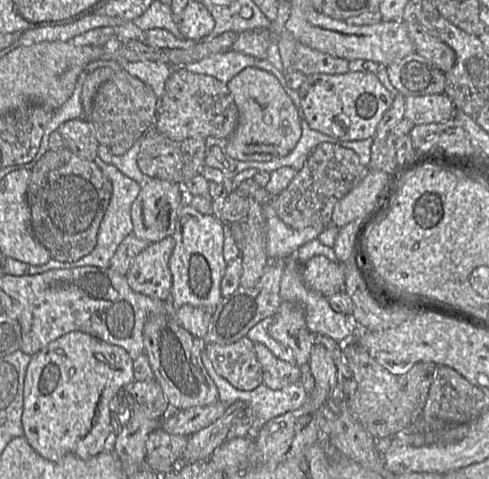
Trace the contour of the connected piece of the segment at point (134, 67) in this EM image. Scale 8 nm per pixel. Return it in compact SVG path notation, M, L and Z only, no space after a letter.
M149 60L121 62L119 65L120 70L128 72L148 85L159 99L162 98L166 82L174 71L173 67L166 63Z

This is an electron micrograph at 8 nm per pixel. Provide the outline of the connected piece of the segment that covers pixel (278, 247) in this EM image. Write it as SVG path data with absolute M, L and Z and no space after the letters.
M263 205L267 232L267 256L270 260L286 259L306 243L317 239L326 228L315 225L302 230L289 228L272 205Z

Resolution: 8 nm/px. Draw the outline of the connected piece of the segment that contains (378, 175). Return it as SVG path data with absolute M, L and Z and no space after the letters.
M368 169L366 177L335 205L331 225L340 229L364 218L378 203L386 179L385 172Z

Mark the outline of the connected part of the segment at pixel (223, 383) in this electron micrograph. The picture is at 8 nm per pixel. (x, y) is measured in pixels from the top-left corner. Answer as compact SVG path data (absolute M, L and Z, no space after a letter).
M203 351L201 359L208 375L210 376L210 378L213 380L213 382L217 387L219 394L219 401L221 401L223 404L225 404L228 407L236 402L242 402L247 407L247 413L231 426L227 434L226 440L248 437L248 436L252 437L254 430L259 429L267 421L277 416L298 409L304 404L307 398L307 392L304 389L302 379L300 379L295 384L288 385L279 390L267 388L265 385L262 384L259 387L255 388L254 390L242 391L233 387L226 379L224 379L215 371L211 360Z

